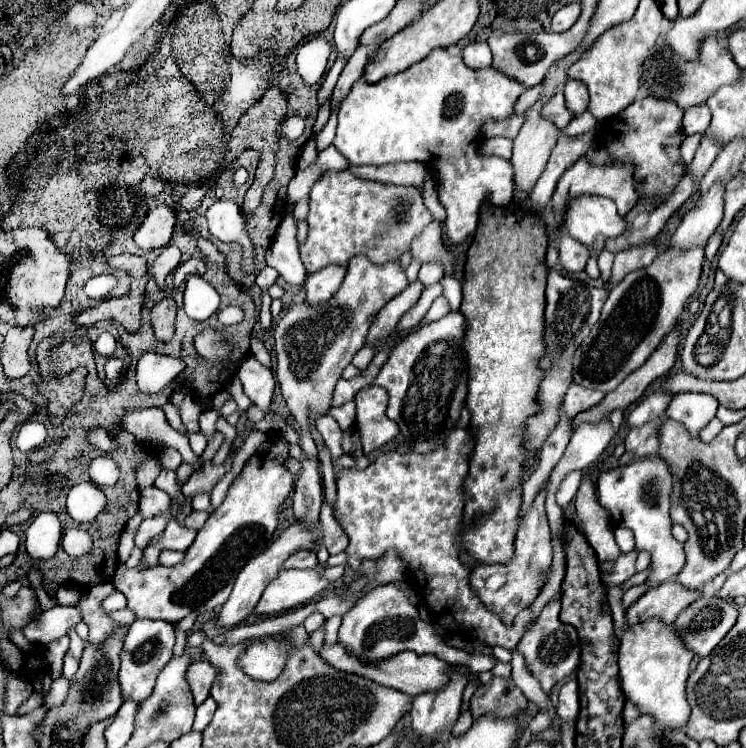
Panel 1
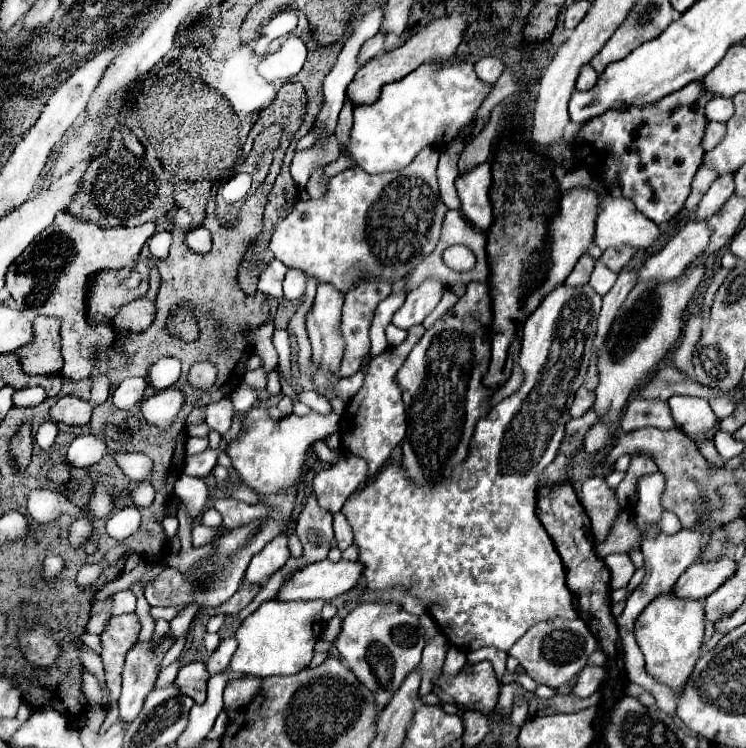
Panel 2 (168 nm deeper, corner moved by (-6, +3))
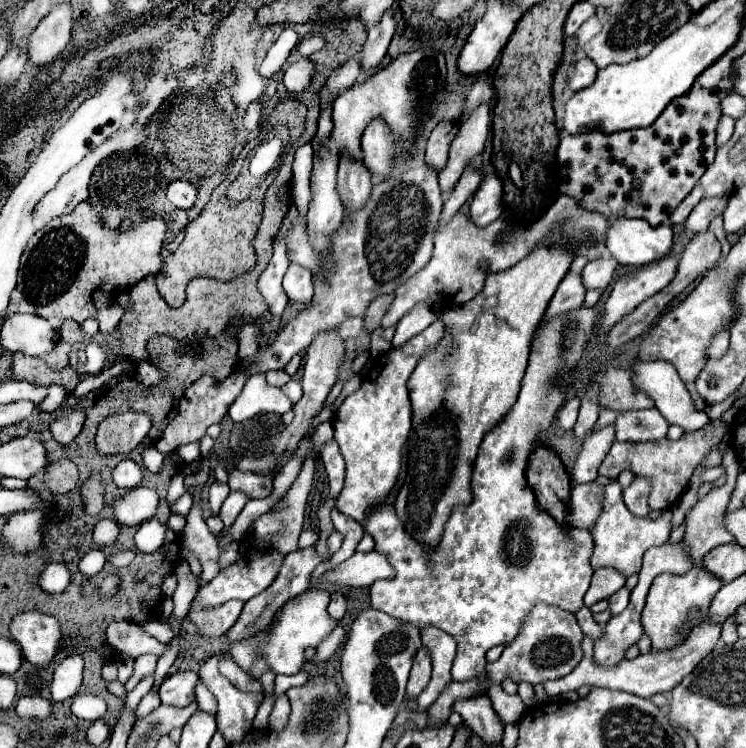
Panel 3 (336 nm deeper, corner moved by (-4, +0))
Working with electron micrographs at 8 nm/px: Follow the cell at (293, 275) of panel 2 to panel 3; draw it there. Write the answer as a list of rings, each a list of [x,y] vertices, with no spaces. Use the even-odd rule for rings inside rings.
[[[291,264],[287,268],[287,274],[283,278],[283,288],[293,302],[303,302],[307,304],[313,296],[313,282],[311,282],[311,272],[303,266]]]

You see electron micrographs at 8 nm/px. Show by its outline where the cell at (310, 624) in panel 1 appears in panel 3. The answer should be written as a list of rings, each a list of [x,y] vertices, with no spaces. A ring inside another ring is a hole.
[[[335,592],[331,594],[331,602],[329,602],[329,608],[327,608],[329,616],[333,616],[335,620],[341,620],[343,614],[345,614],[345,598],[341,592]]]

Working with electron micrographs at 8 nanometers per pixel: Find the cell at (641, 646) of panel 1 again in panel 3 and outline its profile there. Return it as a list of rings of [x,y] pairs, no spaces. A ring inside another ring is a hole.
[[[699,566],[691,568],[683,576],[673,576],[673,574],[657,576],[647,594],[647,604],[641,616],[643,632],[651,638],[651,650],[663,652],[665,648],[675,648],[677,644],[683,644],[691,632],[691,616],[695,612],[705,614],[707,606],[711,604],[713,596],[719,592],[721,586],[723,584],[715,576],[709,576]]]

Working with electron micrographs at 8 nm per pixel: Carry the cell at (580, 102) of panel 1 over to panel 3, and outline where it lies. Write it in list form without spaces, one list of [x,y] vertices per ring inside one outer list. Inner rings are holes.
[[[581,58],[581,60],[575,62],[575,70],[569,76],[567,84],[573,92],[577,92],[577,90],[583,90],[583,88],[591,86],[595,82],[595,78],[597,78],[597,66],[593,64],[593,60]]]

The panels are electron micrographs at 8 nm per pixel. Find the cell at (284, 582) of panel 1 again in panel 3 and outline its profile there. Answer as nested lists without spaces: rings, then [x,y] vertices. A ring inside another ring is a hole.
[[[375,550],[367,554],[355,552],[349,560],[341,562],[337,568],[319,576],[315,588],[335,594],[341,592],[343,588],[365,588],[371,586],[375,580],[391,578],[391,576],[393,576],[393,568],[389,566],[383,554]]]

